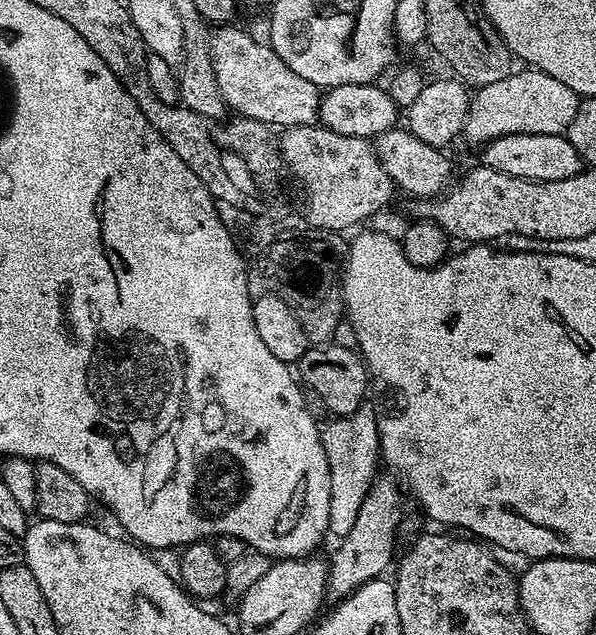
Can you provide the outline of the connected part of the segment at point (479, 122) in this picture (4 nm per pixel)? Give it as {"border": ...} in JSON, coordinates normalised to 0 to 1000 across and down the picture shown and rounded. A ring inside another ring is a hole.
{"border":[[[883,104],[874,110],[864,110],[856,115],[852,123],[839,123],[839,129],[826,129],[826,135],[804,139],[790,150],[779,209],[780,219],[789,219],[792,225],[802,227],[800,230],[814,230],[824,220],[852,211],[933,211],[941,214],[948,209],[960,186],[966,186],[973,153],[960,142],[953,142],[953,135],[946,135],[946,129],[940,129],[899,107]]]}

